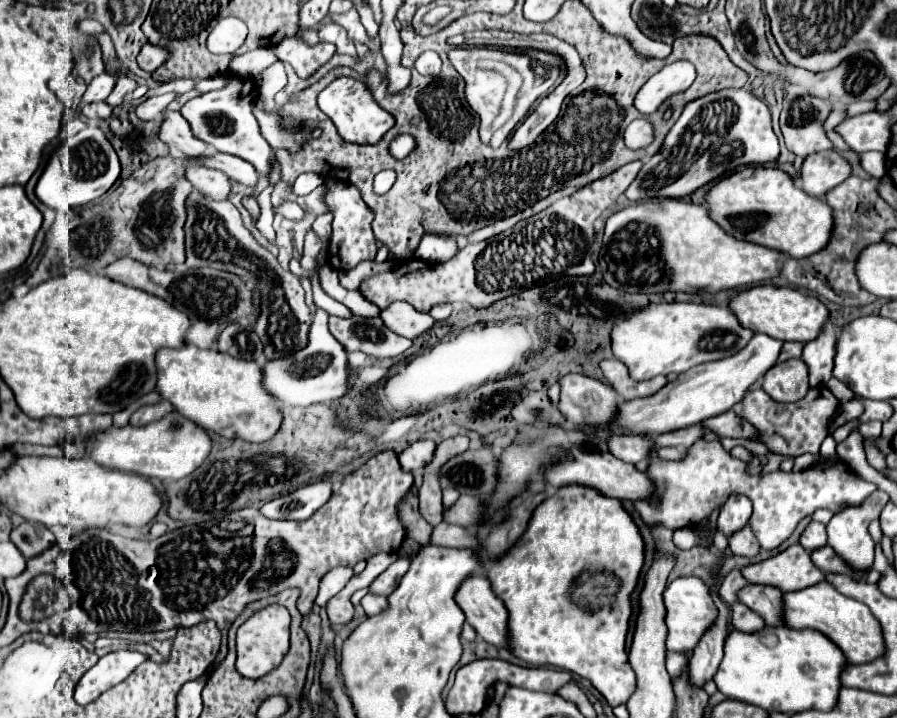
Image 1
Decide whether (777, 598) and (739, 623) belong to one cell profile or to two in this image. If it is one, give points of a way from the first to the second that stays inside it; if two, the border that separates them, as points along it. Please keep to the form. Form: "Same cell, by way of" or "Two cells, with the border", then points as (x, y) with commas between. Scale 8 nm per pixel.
Two cells, with the border (739, 601), (743, 602), (746, 606), (748, 606), (748, 608), (751, 608), (754, 612), (756, 612), (756, 614), (759, 614), (766, 621), (767, 625)

